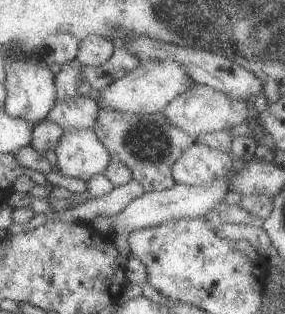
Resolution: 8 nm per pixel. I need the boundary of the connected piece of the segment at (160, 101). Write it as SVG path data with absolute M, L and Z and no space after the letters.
M149 60L135 67L133 71L129 71L121 79L113 81L105 89L92 94L100 109L113 109L113 111L129 112L135 115L151 115L165 109L175 97L185 93L193 84L193 79L187 75L187 69L183 69L183 65L171 60Z

